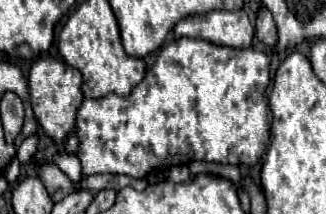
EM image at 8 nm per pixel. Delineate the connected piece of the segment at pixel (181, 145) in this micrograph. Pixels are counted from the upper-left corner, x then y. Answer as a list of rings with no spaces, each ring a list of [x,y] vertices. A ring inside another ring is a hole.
[[[177,38],[173,40],[169,46],[165,46],[157,58],[157,62],[153,64],[153,68],[149,68],[147,76],[143,78],[143,82],[133,88],[133,92],[125,98],[117,96],[117,94],[109,94],[103,98],[95,98],[95,100],[83,100],[81,108],[77,110],[77,138],[79,138],[79,160],[81,160],[81,182],[91,176],[91,174],[125,174],[131,178],[145,178],[151,170],[165,170],[171,168],[175,164],[187,164],[189,160],[205,160],[205,162],[219,162],[219,164],[245,164],[245,166],[253,166],[259,162],[259,158],[263,156],[267,142],[269,142],[269,122],[267,122],[267,102],[265,102],[265,90],[267,84],[271,80],[269,76],[269,68],[271,68],[271,52],[259,52],[253,48],[231,48],[231,46],[219,46],[201,38]]]

